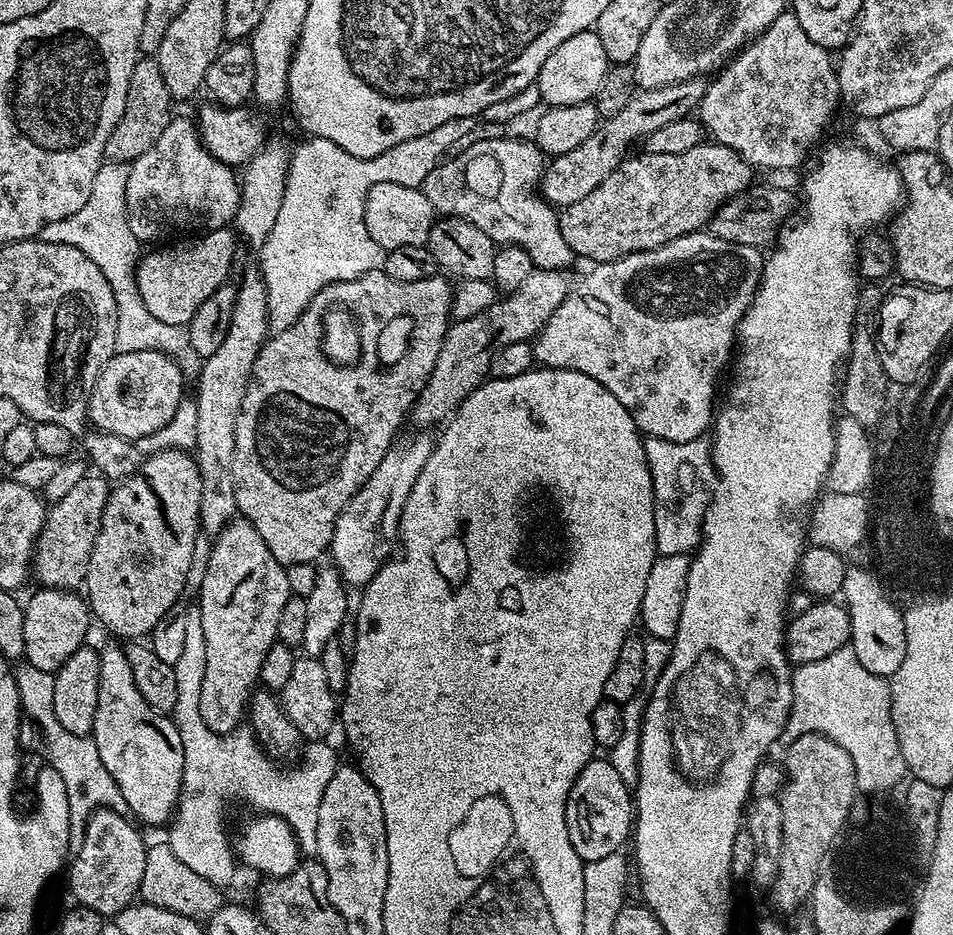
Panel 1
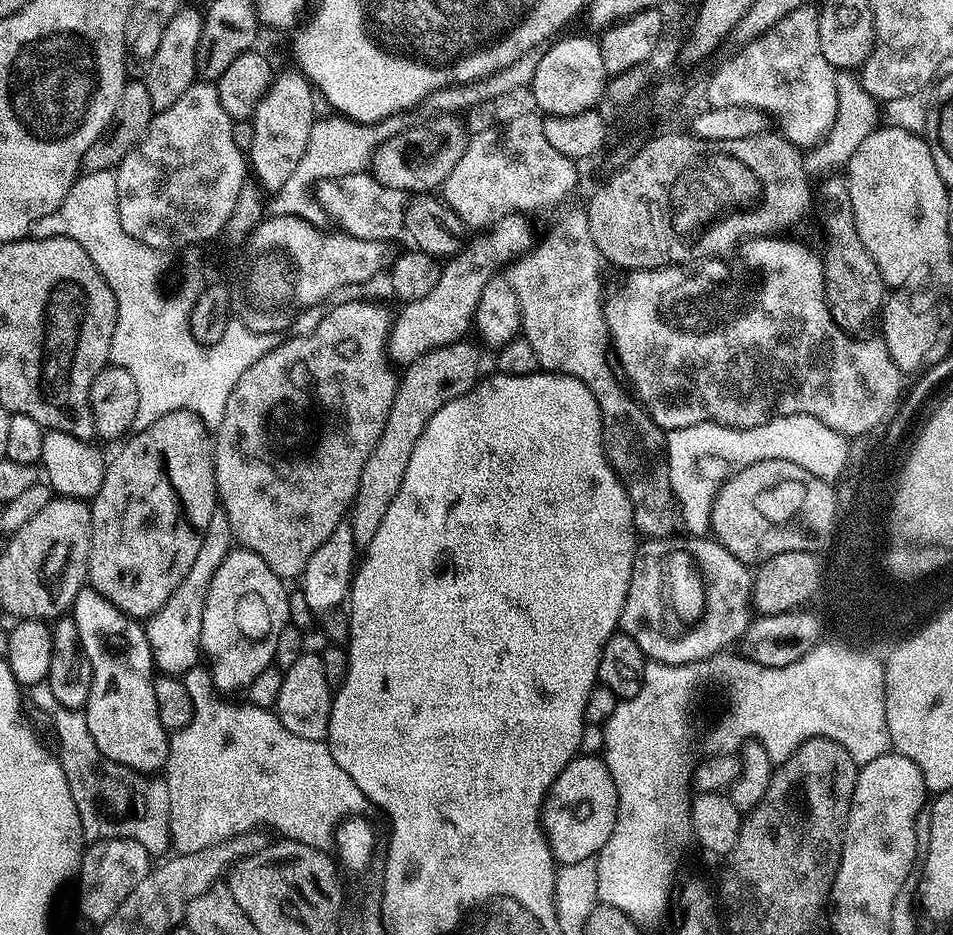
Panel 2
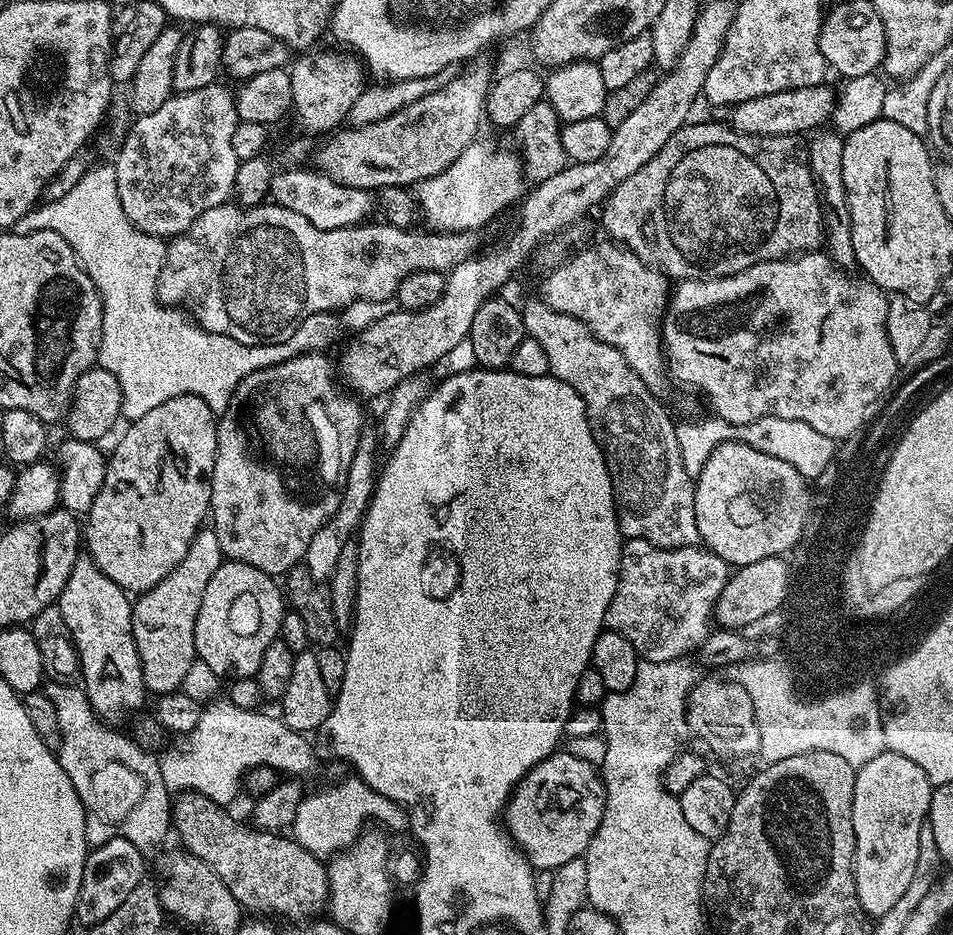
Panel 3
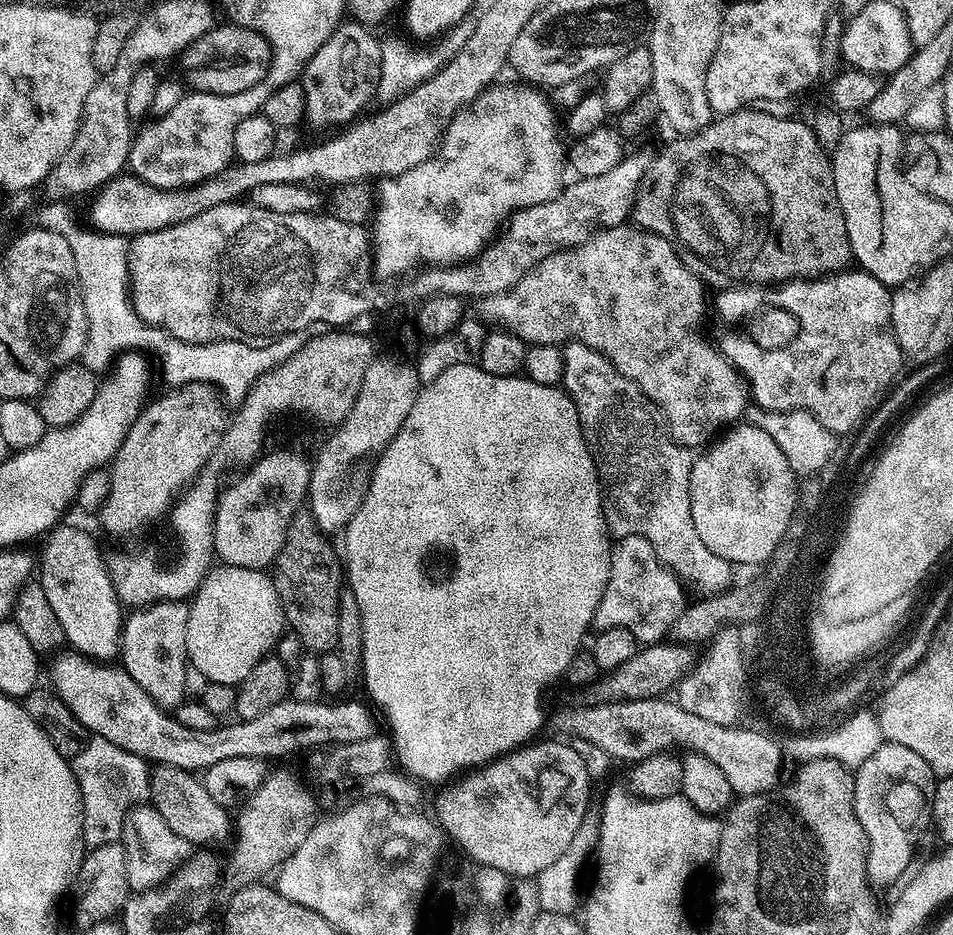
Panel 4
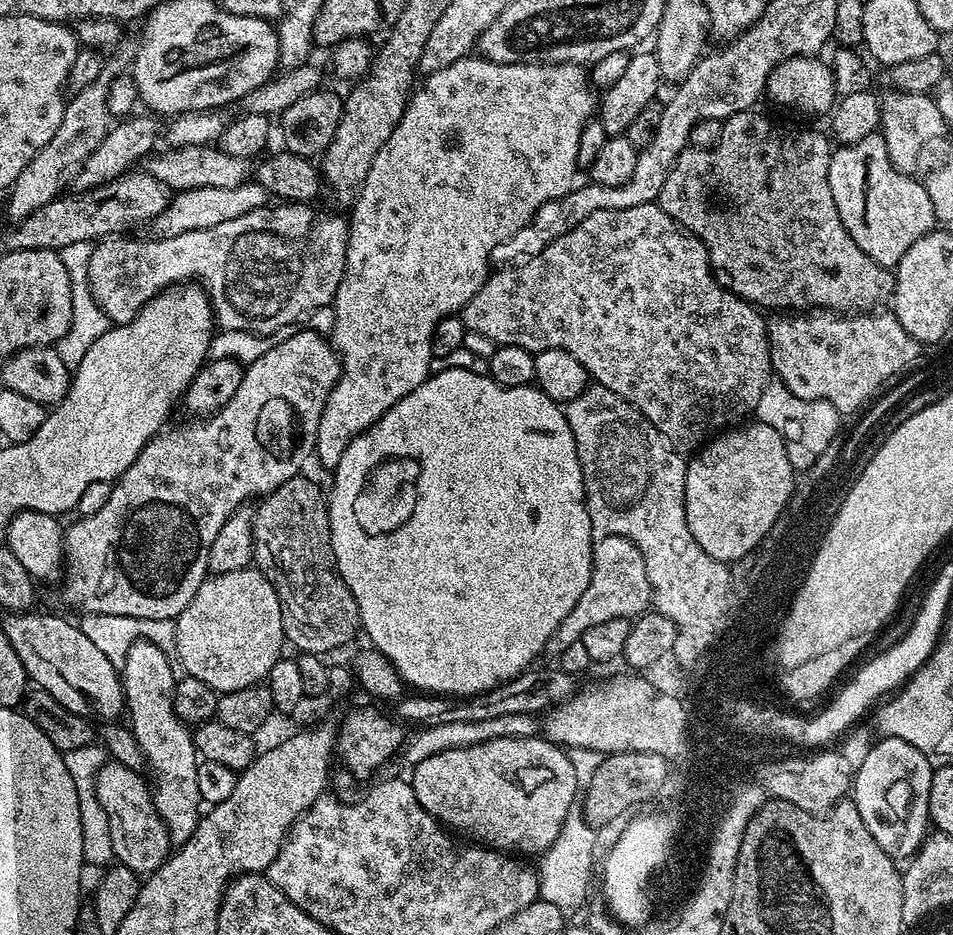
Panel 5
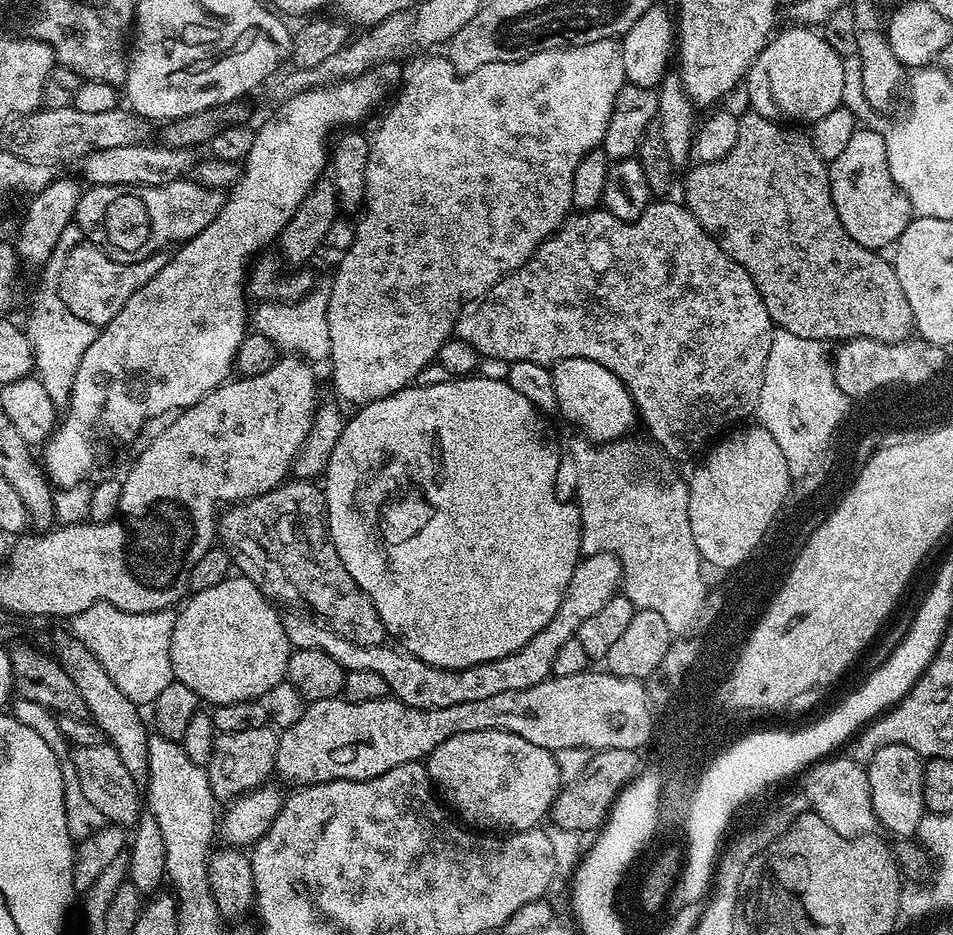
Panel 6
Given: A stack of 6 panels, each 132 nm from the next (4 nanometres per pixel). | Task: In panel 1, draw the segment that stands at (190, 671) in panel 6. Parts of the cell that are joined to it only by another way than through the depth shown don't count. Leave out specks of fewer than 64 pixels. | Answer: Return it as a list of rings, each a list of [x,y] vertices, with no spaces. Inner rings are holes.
[[[233,519],[211,544],[212,553],[208,556],[208,569],[200,580],[198,601],[202,634],[206,634],[206,674],[202,678],[202,698],[198,698],[198,710],[202,714],[202,722],[206,722],[210,730],[223,734],[237,731],[241,727],[240,719],[245,719],[260,679],[262,658],[266,658],[266,650],[277,643],[278,617],[282,615],[282,606],[286,606],[290,593],[285,565],[270,554],[266,542],[262,542],[258,530],[254,530],[248,520]]]

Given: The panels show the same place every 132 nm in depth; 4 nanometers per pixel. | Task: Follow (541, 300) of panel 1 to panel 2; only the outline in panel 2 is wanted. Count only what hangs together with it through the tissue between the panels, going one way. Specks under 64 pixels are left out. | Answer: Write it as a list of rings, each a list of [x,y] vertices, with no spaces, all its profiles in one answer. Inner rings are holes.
[[[467,339],[456,340],[441,348],[430,350],[418,357],[413,364],[407,365],[399,377],[394,402],[388,411],[386,426],[370,454],[366,466],[362,466],[362,478],[358,478],[358,494],[350,509],[350,523],[354,542],[366,546],[378,534],[390,502],[398,495],[398,486],[406,478],[406,466],[410,466],[410,454],[414,454],[414,442],[422,438],[426,422],[462,394],[466,394],[481,379],[480,352]]]

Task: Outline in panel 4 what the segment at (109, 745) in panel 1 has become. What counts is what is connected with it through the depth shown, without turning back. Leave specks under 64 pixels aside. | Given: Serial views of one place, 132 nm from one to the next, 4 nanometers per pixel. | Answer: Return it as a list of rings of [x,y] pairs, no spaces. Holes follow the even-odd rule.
[[[61,522],[47,533],[43,541],[44,553],[40,560],[38,556],[38,582],[42,590],[46,590],[46,599],[62,625],[65,641],[84,656],[108,662],[120,651],[122,605],[113,590],[105,557],[100,557],[95,538],[68,523]]]

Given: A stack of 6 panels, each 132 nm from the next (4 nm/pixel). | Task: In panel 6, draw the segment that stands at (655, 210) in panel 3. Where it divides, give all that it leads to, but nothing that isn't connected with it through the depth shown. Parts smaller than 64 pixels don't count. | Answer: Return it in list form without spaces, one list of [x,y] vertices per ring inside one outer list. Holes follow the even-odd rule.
[[[751,110],[741,111],[739,117],[734,150],[718,162],[689,167],[682,200],[727,256],[750,274],[773,325],[781,332],[821,342],[870,338],[897,344],[909,339],[914,332],[914,314],[910,302],[906,302],[902,282],[898,282],[895,263],[883,260],[879,251],[854,242],[846,234],[830,194],[829,165],[819,156],[811,135],[803,136],[792,129],[795,127],[762,118]]]

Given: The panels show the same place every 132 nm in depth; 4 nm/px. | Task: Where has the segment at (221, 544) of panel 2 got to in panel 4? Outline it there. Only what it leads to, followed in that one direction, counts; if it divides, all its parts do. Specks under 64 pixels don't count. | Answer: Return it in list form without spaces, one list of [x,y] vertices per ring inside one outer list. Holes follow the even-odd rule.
[[[163,600],[161,604],[149,604],[145,607],[129,611],[122,624],[120,634],[120,651],[118,653],[119,663],[150,694],[159,708],[175,710],[179,704],[184,703],[186,693],[184,687],[188,684],[188,651],[186,650],[186,618],[188,617],[188,604],[179,600]]]

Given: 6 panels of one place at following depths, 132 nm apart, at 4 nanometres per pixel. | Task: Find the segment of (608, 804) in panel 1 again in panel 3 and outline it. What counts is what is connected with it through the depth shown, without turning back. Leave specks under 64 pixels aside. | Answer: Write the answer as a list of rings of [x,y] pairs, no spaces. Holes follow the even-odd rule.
[[[557,750],[520,779],[508,797],[502,823],[533,869],[551,870],[583,857],[603,813],[604,782],[599,771],[566,750]]]

